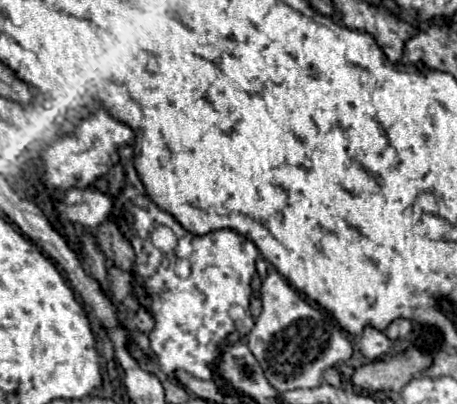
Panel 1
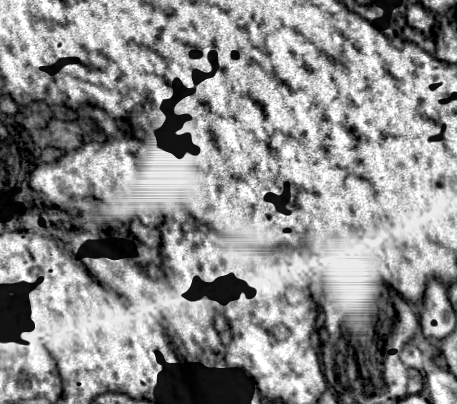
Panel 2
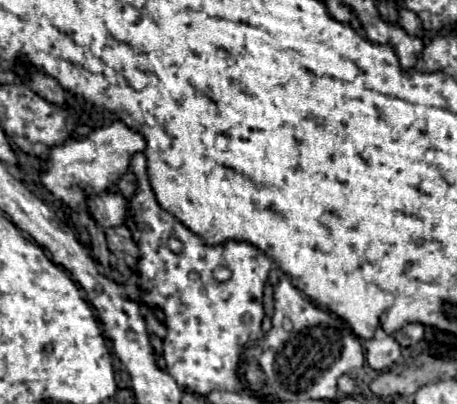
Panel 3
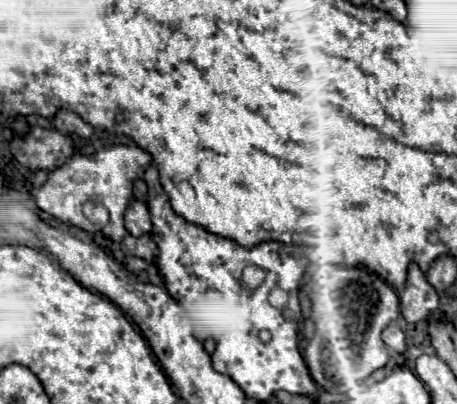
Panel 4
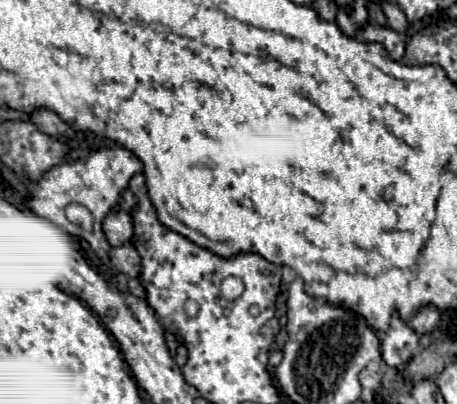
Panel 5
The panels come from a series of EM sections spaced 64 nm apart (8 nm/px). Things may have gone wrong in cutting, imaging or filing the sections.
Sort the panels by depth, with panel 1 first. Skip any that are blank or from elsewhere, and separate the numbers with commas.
1, 3, 5, 4, 2

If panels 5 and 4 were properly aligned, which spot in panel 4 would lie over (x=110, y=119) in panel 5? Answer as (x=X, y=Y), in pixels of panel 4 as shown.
(x=121, y=112)

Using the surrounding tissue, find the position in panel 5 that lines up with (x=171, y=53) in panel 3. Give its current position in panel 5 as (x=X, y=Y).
(x=159, y=68)

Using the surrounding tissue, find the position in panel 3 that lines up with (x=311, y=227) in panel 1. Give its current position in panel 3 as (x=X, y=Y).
(x=323, y=234)

